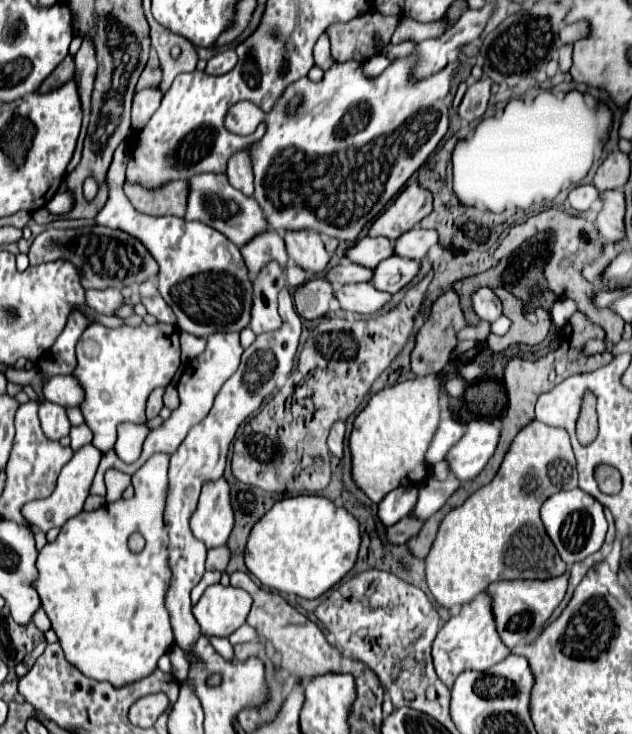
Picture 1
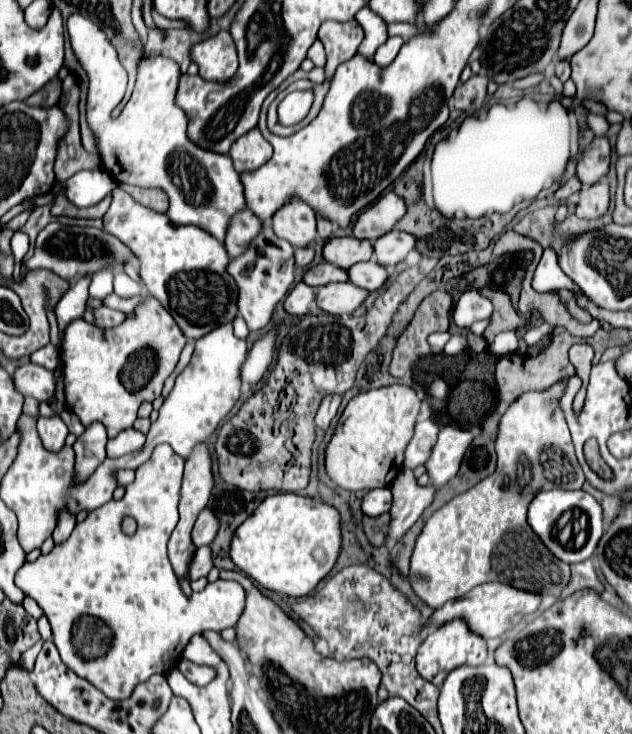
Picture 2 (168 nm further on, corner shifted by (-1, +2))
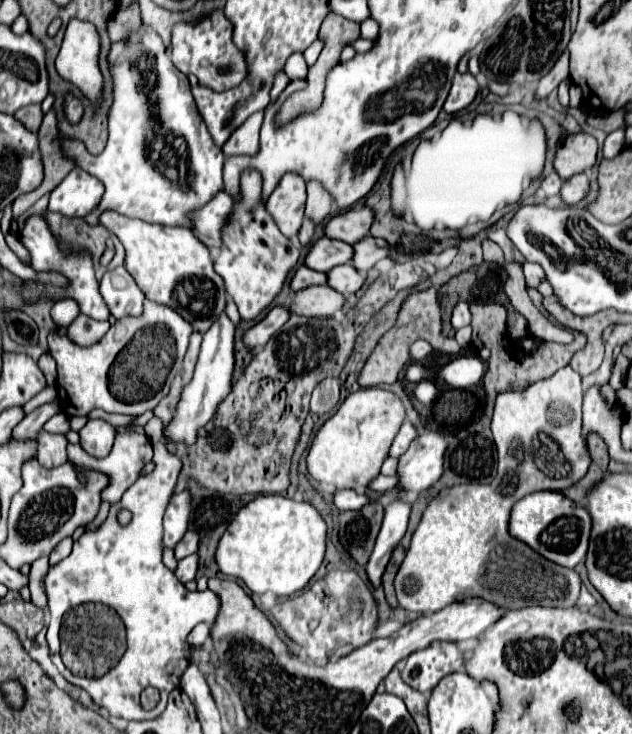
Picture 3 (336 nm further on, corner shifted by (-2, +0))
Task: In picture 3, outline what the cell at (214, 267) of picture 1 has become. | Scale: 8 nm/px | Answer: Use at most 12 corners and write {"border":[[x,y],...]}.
{"border":[[108,210],[148,300],[196,332],[226,310],[226,286],[190,228]]}

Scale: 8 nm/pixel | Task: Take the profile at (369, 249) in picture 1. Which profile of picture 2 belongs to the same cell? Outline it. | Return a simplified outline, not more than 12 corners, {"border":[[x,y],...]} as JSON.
{"border":[[353,236],[329,238],[323,260],[349,268],[371,258],[373,246]]}

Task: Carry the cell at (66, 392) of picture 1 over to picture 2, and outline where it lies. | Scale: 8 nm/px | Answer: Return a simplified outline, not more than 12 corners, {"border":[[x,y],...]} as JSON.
{"border":[[33,362],[13,374],[19,394],[39,402],[55,392],[53,372]]}

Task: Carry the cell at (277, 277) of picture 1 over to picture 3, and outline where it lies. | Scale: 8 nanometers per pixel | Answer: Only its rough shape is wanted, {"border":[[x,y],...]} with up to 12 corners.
{"border":[[242,174],[214,270],[256,320],[300,258]]}

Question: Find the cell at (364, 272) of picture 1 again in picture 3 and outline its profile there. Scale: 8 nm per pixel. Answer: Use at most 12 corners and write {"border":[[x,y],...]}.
{"border":[[300,266],[292,278],[292,288],[304,290],[326,284],[326,274]]}

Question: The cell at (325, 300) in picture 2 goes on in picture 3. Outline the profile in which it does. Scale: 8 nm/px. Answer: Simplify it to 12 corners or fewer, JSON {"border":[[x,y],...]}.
{"border":[[330,286],[296,292],[290,312],[328,318],[342,310],[346,296]]}

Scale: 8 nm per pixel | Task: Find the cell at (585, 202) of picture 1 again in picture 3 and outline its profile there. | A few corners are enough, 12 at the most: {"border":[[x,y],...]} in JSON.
{"border":[[556,172],[542,178],[540,186],[546,196],[556,196],[562,188],[562,178]]}

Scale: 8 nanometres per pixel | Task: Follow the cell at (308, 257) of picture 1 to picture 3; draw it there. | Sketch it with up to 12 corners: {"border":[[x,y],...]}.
{"border":[[286,174],[266,202],[288,238],[304,222],[306,184]]}

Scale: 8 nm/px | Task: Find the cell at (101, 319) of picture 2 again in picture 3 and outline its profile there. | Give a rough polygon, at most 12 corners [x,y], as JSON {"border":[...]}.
{"border":[[80,314],[68,336],[80,346],[98,342],[110,322],[98,322]]}

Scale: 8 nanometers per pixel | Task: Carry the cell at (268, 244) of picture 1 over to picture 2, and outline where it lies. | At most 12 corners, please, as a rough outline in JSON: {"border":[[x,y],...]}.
{"border":[[249,210],[231,216],[225,250],[231,258],[245,252],[261,220]]}

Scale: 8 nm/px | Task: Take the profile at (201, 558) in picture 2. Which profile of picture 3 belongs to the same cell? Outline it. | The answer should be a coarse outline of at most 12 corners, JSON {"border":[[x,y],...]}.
{"border":[[190,554],[178,562],[176,576],[190,582],[198,572],[198,554]]}

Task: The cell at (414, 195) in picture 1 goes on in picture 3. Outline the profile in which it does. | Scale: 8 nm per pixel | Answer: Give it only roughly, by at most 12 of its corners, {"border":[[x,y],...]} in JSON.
{"border":[[354,206],[324,226],[328,238],[354,244],[368,236],[374,210]]}

